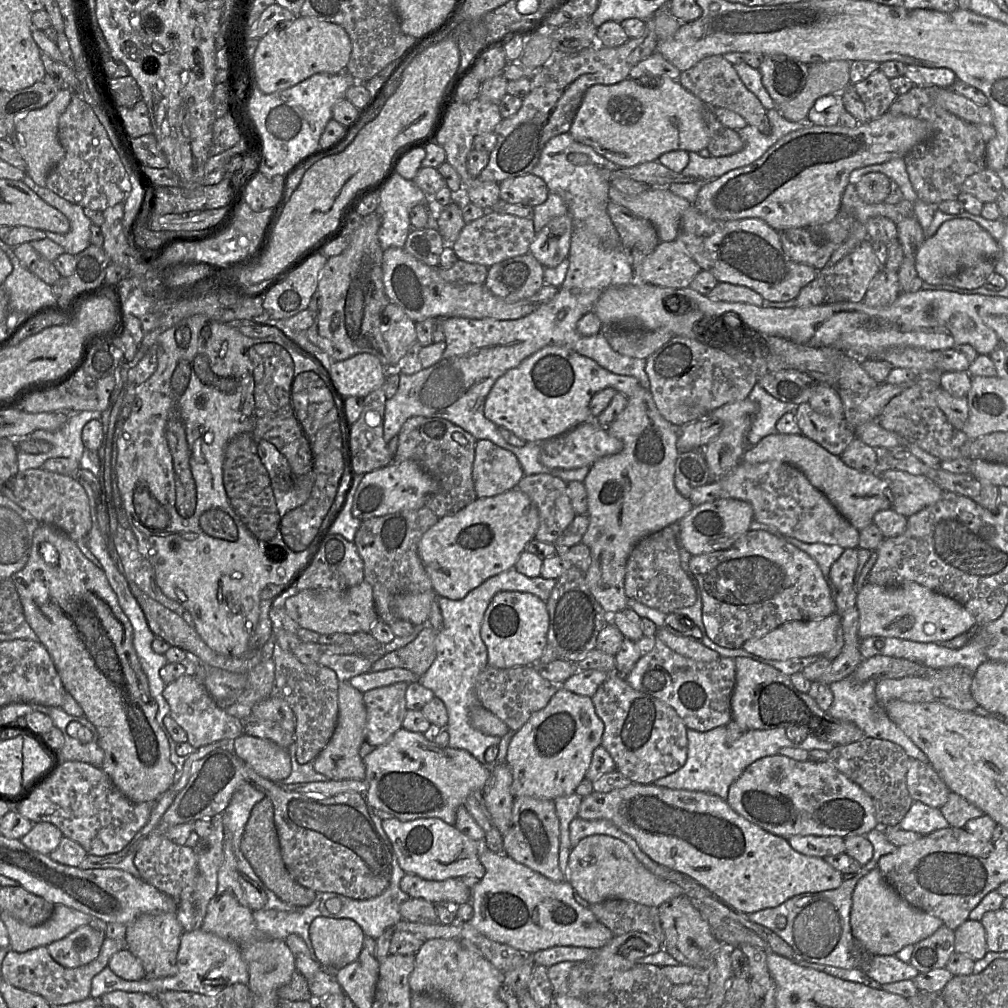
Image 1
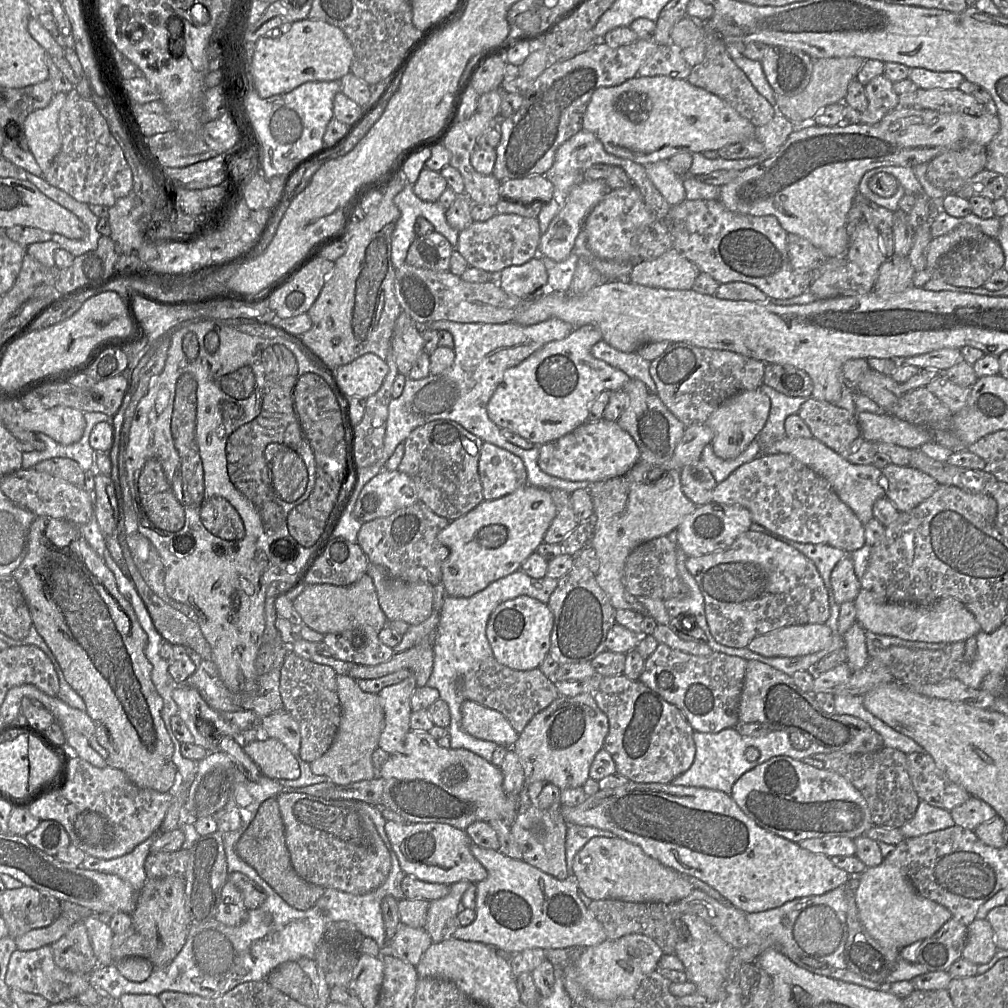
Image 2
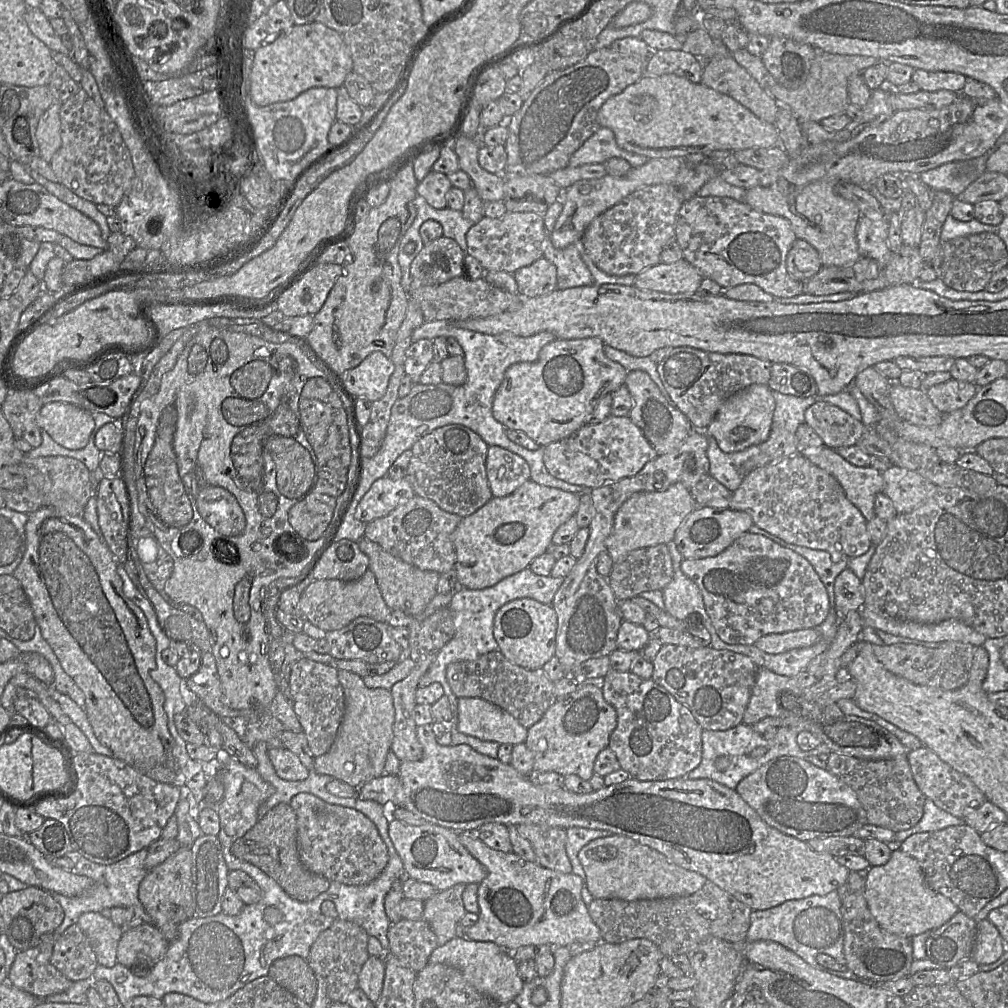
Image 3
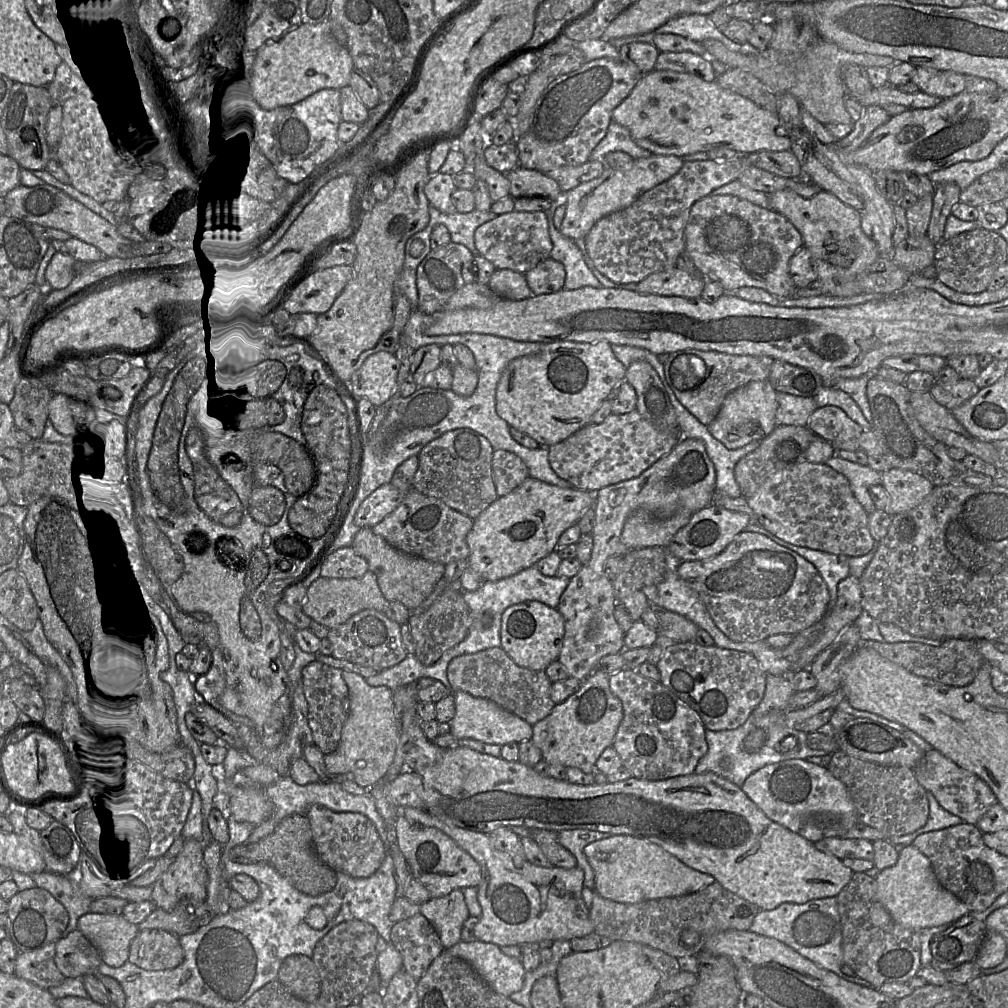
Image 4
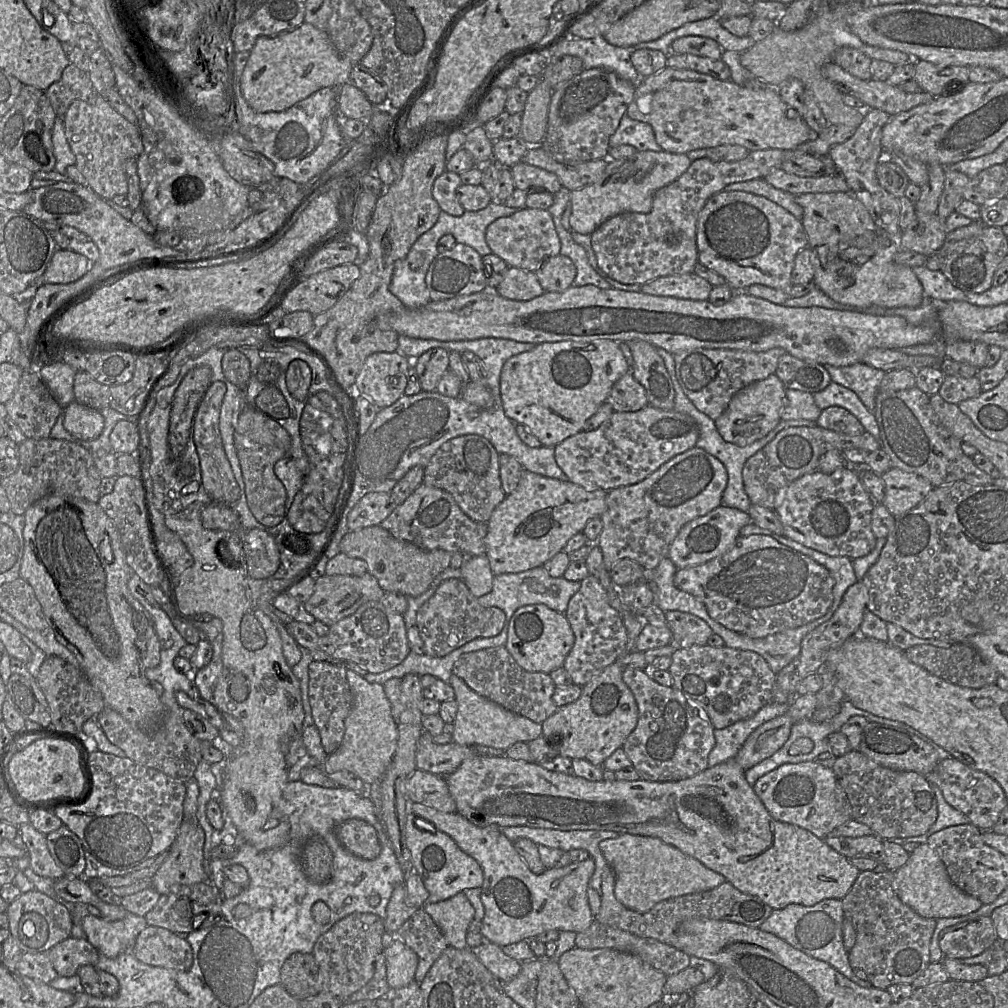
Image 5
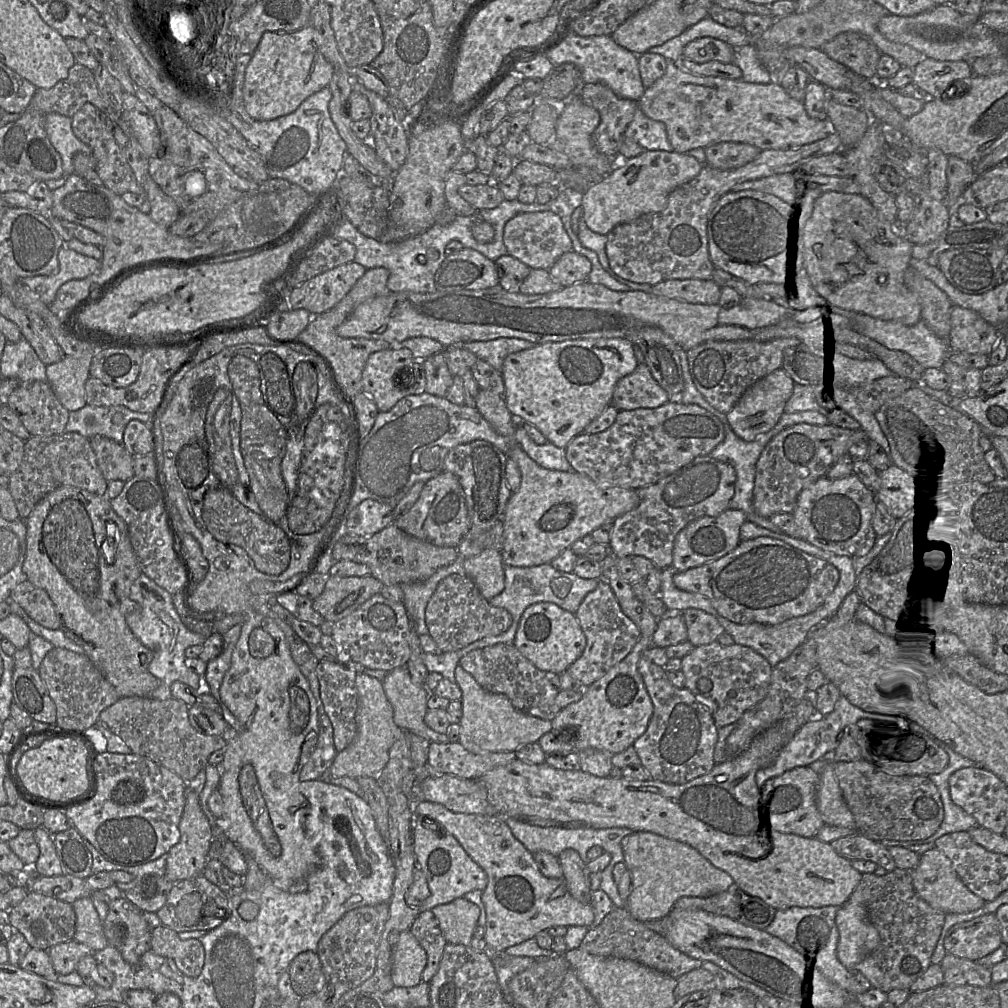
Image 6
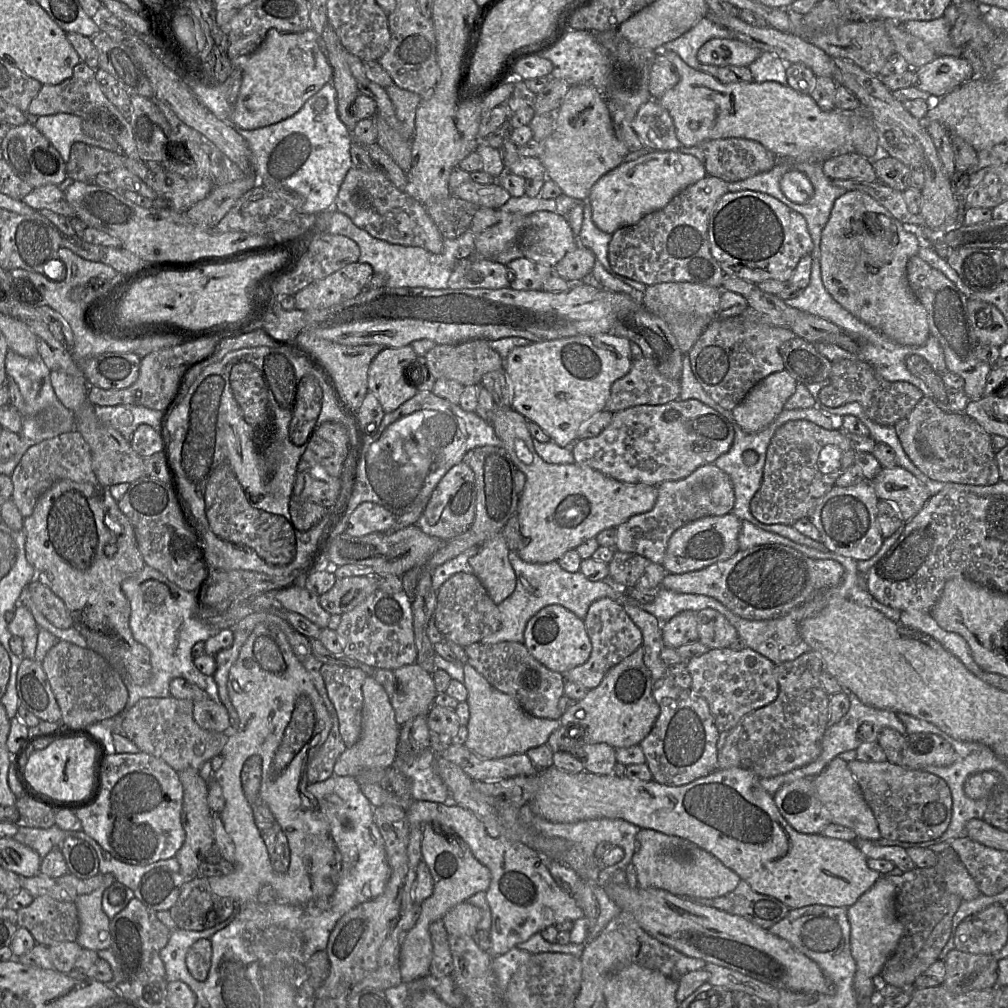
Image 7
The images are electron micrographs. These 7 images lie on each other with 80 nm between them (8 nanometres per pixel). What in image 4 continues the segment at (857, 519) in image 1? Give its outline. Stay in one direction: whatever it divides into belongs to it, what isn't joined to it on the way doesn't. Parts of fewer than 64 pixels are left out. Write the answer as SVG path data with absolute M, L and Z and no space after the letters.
M838 455L829 458L825 464L848 479L855 498L869 515L876 510L869 494L869 488L872 485L882 484L880 472L873 470L868 465L850 462Z

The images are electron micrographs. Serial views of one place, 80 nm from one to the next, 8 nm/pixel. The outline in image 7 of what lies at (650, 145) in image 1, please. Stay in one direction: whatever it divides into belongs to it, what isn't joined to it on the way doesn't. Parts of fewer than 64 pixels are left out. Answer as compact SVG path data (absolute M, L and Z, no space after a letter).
M666 51L660 53L666 56L669 59L669 61L675 66L679 74L680 80L672 89L666 91L659 99L653 99L653 100L657 100L659 104L669 112L675 126L676 136L682 146L684 147L698 146L703 141L713 140L713 139L745 138L759 142L769 151L773 152L778 158L796 158L801 154L813 154L816 156L834 156L846 152L853 152L851 147L849 146L849 134L851 132L851 128L849 125L849 115L848 115L848 113L853 113L853 111L840 111L836 108L834 108L831 111L823 111L819 108L819 106L813 100L811 95L801 94L796 90L792 89L787 84L784 85L775 81L766 81L762 83L758 83L755 81L723 83L708 73L691 68L675 52Z

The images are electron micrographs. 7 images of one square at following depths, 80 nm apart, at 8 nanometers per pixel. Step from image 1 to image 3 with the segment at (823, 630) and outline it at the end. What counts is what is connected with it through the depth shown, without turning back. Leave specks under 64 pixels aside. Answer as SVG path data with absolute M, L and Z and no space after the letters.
M807 628L784 633L767 634L754 644L768 654L780 654L792 649L813 646L821 639L817 628Z

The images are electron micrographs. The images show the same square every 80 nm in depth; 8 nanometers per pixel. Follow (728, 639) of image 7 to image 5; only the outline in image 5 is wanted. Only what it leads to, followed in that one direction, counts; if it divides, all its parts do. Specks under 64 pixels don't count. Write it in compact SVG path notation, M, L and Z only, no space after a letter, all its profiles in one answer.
M672 610L665 612L665 617L673 636L671 643L678 648L708 645L708 639L714 633L704 620L691 613Z

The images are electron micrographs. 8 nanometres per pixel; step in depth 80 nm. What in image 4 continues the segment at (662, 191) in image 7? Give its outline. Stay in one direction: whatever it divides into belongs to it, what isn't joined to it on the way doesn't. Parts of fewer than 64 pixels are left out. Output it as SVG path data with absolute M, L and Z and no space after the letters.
M655 155L633 161L629 169L605 167L602 175L582 183L567 193L567 209L559 231L567 238L585 238L601 218L629 207L641 194L676 175L685 161L674 155Z

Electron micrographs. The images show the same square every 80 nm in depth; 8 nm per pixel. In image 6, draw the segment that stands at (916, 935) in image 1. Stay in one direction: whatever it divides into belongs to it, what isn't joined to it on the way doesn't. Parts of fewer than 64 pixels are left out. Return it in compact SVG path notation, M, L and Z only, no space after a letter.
M936 847L920 856L918 865L912 869L913 887L920 898L932 908L944 913L967 913L975 911L986 903L972 893L959 878L950 859Z

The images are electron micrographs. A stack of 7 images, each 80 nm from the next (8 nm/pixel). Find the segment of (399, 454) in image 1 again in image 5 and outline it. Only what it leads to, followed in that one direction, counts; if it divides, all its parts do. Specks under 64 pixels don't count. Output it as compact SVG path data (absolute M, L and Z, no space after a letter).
M474 434L457 436L442 444L424 467L423 484L451 494L461 510L480 523L487 523L495 508L507 496L499 476L499 453L487 439Z

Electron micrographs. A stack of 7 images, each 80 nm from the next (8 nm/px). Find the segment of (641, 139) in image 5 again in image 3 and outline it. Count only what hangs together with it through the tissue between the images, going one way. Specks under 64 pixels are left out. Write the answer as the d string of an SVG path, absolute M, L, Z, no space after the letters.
M600 127L584 144L571 156L568 167L585 164L605 163L613 157L629 162L632 168L645 164L649 159L620 148L614 132L609 128Z

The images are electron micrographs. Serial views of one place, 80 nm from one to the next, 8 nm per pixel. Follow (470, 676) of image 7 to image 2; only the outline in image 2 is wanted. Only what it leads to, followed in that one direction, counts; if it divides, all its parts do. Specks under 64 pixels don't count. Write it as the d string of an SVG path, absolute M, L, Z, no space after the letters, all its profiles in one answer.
M472 700L461 705L462 728L471 736L512 748L519 738L509 721L500 712Z

